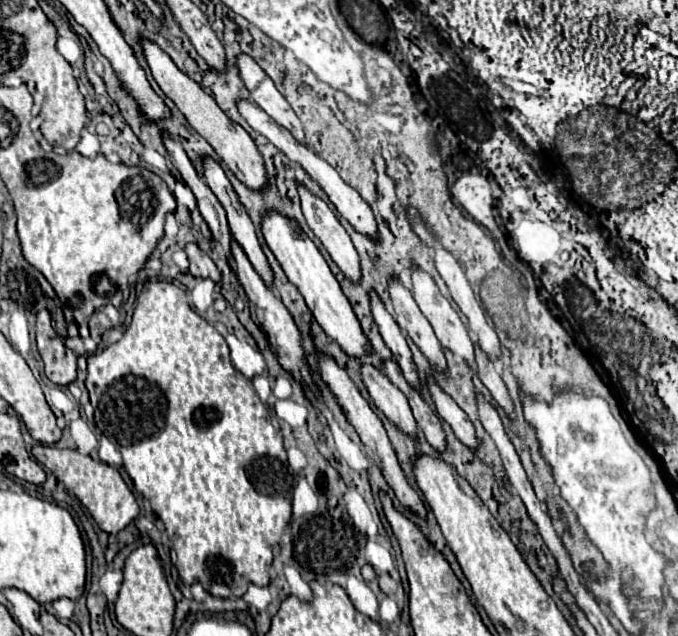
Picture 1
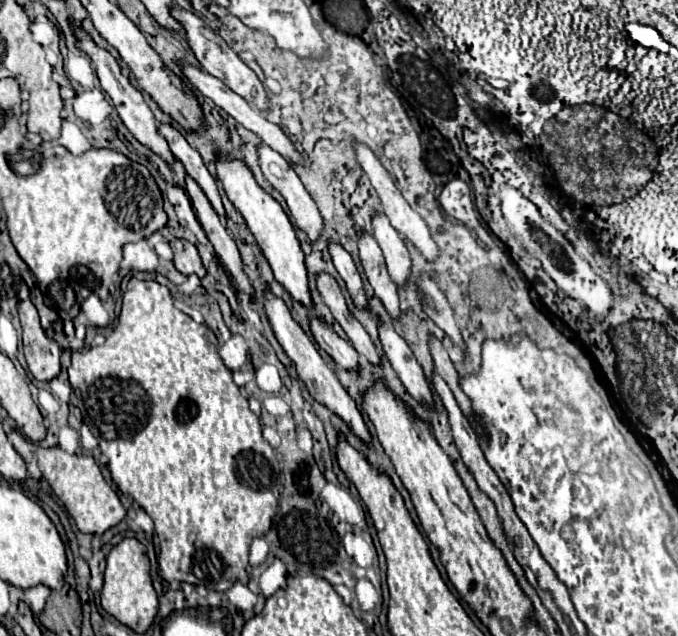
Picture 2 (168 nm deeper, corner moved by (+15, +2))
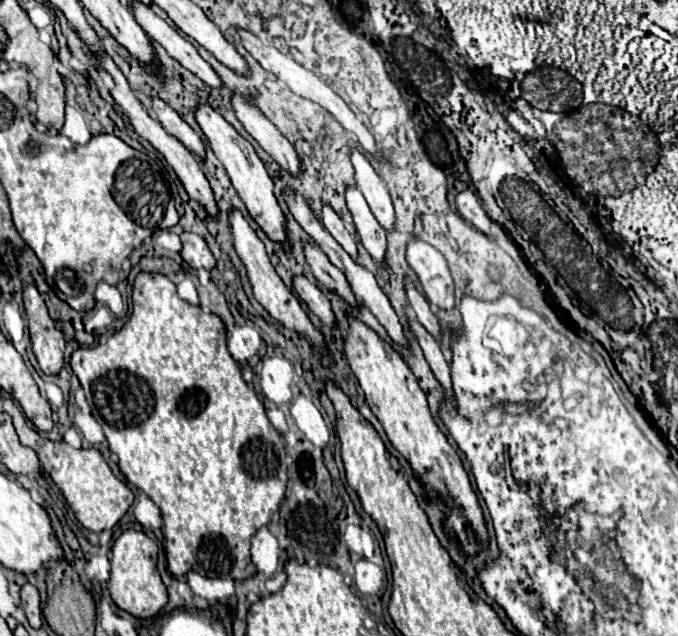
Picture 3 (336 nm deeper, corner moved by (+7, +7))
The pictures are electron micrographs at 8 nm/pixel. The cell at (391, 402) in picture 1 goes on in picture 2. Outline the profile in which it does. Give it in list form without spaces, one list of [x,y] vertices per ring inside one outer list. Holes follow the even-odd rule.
[[[312,317],[310,329],[312,329],[312,335],[318,341],[318,345],[336,361],[338,367],[358,369],[358,351],[352,347],[350,341],[342,339],[326,319]]]

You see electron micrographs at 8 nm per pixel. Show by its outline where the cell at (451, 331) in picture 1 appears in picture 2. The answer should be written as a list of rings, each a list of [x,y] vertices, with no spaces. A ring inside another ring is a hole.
[[[376,213],[372,217],[372,233],[374,233],[374,239],[378,241],[378,245],[384,253],[384,259],[386,259],[388,273],[390,273],[392,281],[396,285],[406,283],[408,273],[410,273],[408,249],[404,245],[404,239],[390,225],[390,221],[388,221],[388,217],[384,217],[384,213]]]

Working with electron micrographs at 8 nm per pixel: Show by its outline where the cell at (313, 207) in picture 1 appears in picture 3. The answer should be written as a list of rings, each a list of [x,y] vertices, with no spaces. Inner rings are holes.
[[[240,94],[232,96],[232,106],[234,106],[238,120],[246,128],[246,132],[274,158],[274,162],[288,174],[300,176],[302,174],[300,158],[298,158],[294,146],[276,130],[276,126],[270,120],[266,120],[262,116],[262,112],[258,108],[254,108]]]

